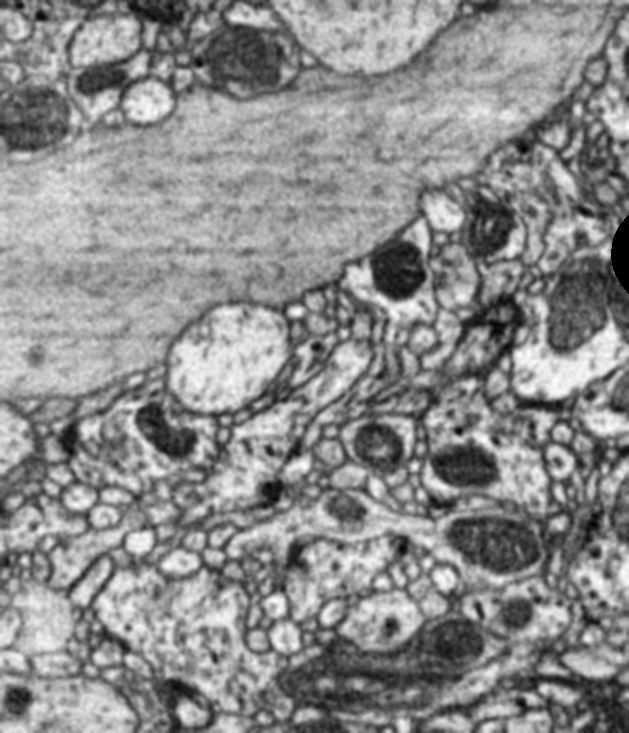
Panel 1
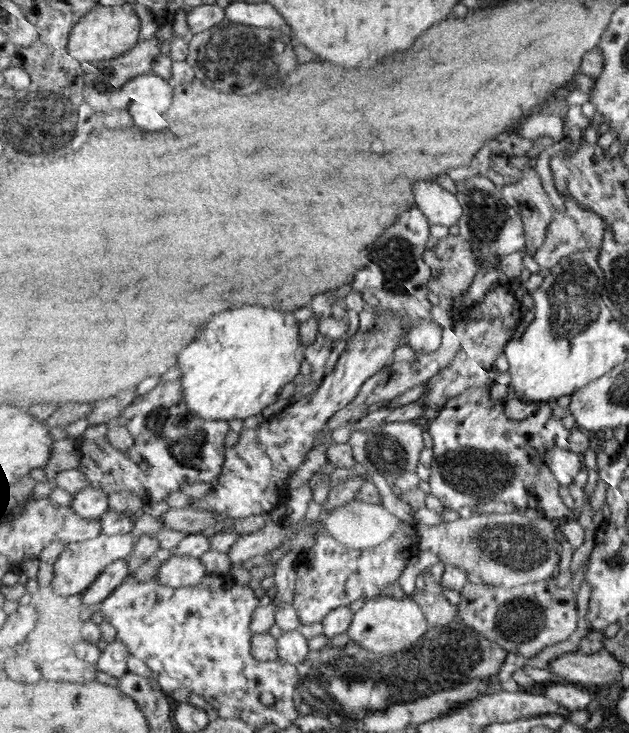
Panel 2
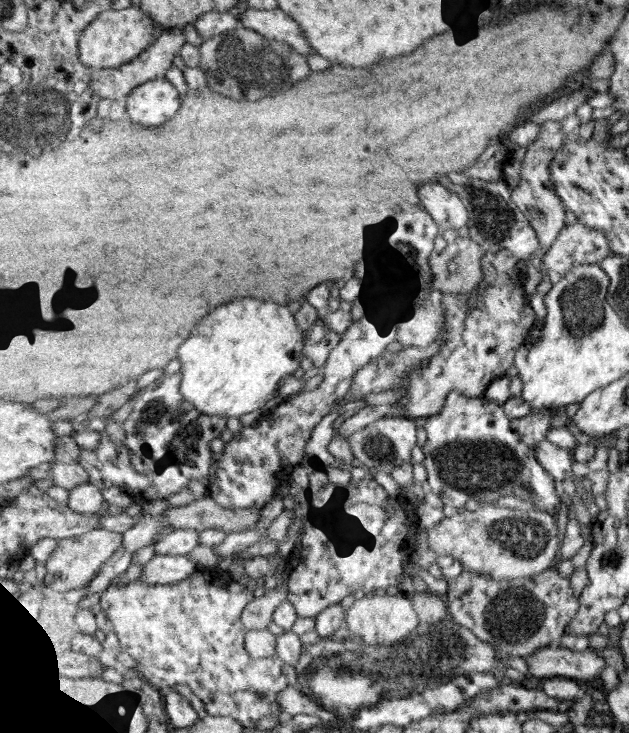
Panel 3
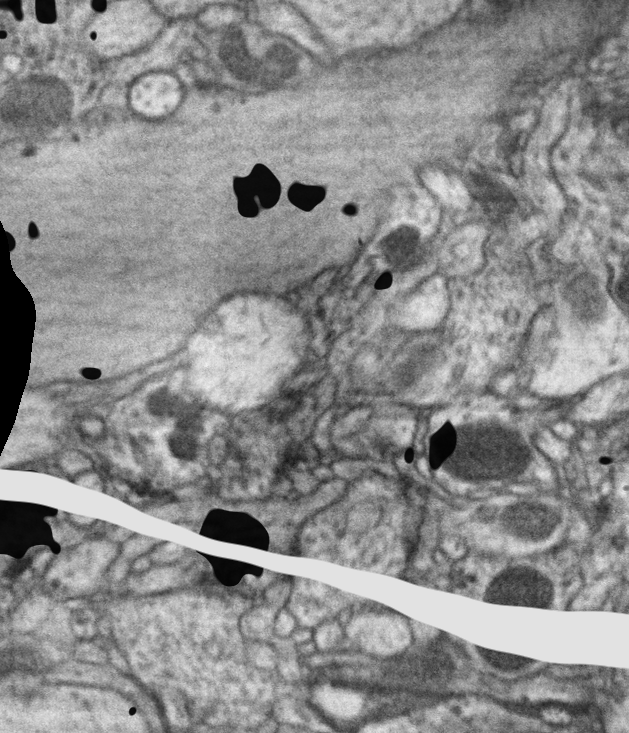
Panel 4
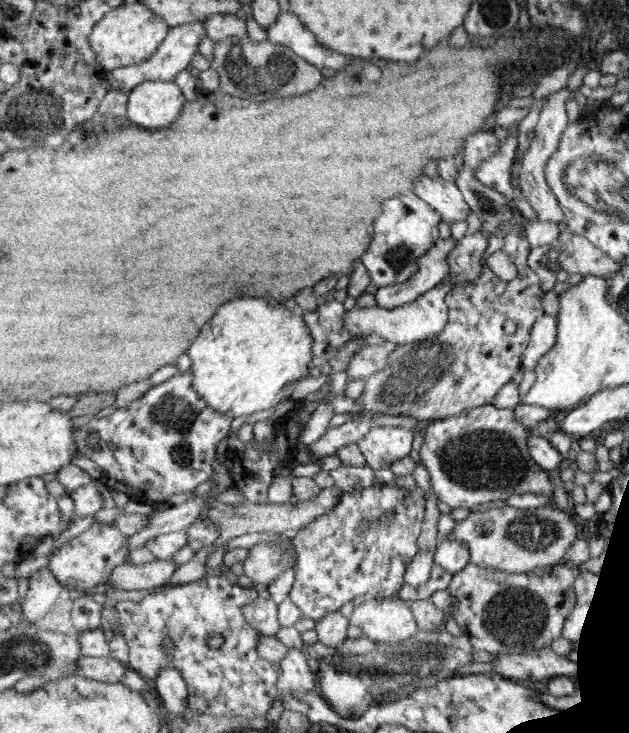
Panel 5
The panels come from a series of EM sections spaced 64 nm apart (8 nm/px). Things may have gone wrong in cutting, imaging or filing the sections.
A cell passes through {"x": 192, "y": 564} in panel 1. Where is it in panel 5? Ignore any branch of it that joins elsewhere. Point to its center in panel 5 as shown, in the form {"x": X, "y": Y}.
{"x": 130, "y": 577}

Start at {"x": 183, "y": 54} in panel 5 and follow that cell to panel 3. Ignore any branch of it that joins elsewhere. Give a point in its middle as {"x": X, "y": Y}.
{"x": 111, "y": 84}

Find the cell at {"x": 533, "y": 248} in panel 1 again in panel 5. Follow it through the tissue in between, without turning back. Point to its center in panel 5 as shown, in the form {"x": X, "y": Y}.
{"x": 554, "y": 119}

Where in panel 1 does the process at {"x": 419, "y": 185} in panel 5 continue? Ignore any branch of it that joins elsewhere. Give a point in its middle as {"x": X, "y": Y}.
{"x": 446, "y": 216}

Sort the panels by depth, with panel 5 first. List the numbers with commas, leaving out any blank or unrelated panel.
5, 4, 3, 2, 1

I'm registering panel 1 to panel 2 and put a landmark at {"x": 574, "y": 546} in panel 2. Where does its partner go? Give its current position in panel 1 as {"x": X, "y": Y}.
{"x": 568, "y": 541}

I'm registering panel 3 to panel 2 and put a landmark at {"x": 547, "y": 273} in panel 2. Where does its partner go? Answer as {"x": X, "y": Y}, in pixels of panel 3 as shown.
{"x": 553, "y": 278}

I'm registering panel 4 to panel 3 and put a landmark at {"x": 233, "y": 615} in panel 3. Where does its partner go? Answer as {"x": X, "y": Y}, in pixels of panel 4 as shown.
{"x": 231, "y": 624}

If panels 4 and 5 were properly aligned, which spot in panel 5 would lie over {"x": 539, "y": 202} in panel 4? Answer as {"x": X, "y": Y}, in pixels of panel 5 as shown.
{"x": 536, "y": 214}

